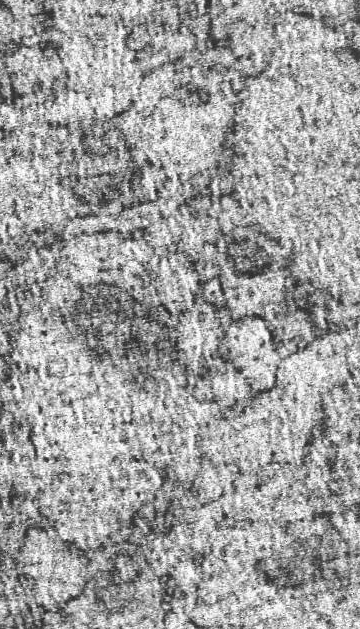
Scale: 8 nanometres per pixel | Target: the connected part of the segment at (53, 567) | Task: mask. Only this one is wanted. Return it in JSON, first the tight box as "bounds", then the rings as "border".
{"bounds":[21,527,89,613],"border":[[[29,527],[23,539],[21,549],[21,561],[23,561],[23,573],[27,577],[29,587],[33,589],[35,599],[45,607],[61,613],[65,609],[65,603],[85,585],[89,571],[87,571],[87,559],[69,545],[57,541],[51,531],[45,531],[41,527]]]}

